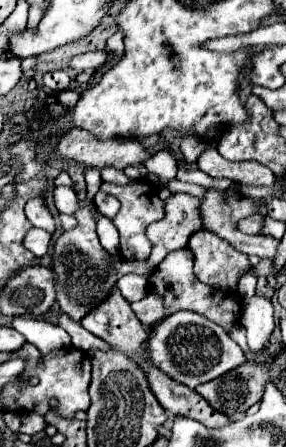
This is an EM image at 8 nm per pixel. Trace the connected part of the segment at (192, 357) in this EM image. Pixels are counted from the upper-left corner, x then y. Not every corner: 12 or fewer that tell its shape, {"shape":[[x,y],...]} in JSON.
{"shape":[[193,310],[163,320],[147,354],[195,388],[247,362]]}

